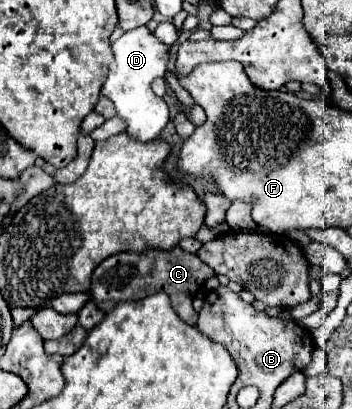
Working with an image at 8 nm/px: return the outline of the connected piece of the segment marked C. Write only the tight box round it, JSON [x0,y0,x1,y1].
[91,246,215,326]

